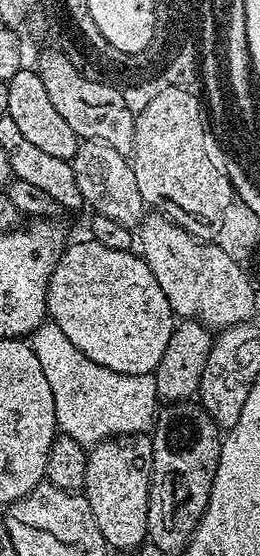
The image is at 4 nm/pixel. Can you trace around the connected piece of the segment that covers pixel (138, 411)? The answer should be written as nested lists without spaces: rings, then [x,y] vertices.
[[[45,321],[29,337],[33,353],[37,353],[37,361],[41,361],[41,370],[49,380],[49,389],[53,392],[55,406],[55,426],[62,434],[73,437],[81,446],[88,449],[97,443],[103,443],[116,435],[142,435],[154,428],[157,418],[157,406],[160,402],[155,384],[154,374],[126,375],[113,373],[113,369],[105,369],[105,365],[97,365],[97,361],[89,361],[65,333],[53,322]]]

